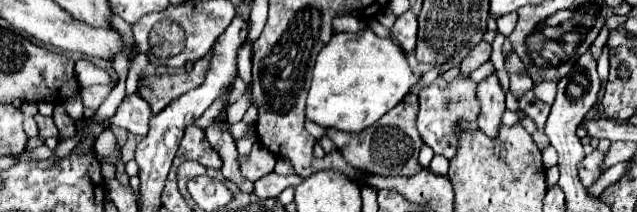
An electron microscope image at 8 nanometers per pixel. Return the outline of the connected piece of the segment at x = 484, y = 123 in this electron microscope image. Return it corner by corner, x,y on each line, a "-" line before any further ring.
496,74
488,76
478,84
478,100
482,104
478,128
488,138
496,138
498,128
502,124
502,114
504,114
504,92
500,88

